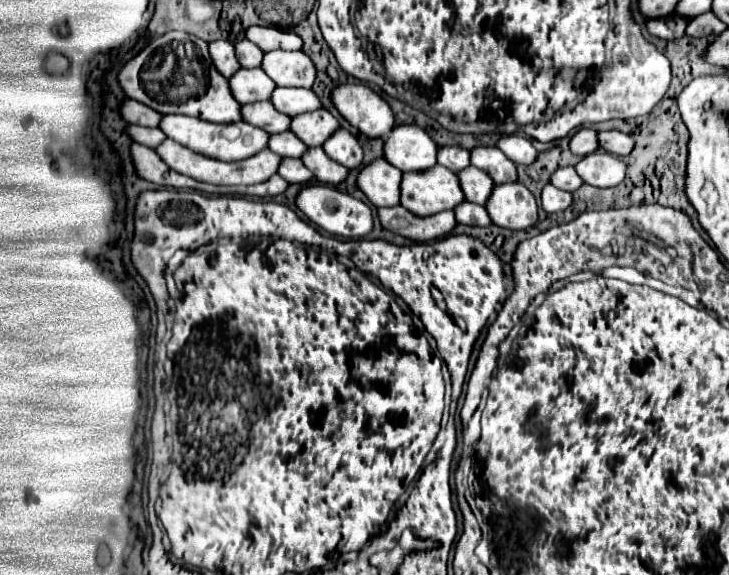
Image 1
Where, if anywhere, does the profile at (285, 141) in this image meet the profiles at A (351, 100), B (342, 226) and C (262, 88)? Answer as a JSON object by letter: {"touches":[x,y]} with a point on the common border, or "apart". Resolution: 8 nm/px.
{"A":"apart","B":"apart","C":"apart"}

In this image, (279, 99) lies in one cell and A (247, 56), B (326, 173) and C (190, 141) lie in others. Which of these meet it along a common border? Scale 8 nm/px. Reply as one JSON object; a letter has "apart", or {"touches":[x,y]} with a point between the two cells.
{"A":"apart","B":"apart","C":"apart"}

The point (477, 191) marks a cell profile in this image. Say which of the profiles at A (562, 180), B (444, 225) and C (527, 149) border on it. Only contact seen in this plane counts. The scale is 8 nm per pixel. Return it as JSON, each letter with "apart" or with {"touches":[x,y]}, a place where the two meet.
{"A":"apart","B":"apart","C":"apart"}

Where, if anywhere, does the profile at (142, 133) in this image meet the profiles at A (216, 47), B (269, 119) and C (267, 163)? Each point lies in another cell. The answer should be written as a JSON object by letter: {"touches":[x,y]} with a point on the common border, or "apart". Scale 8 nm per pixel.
{"A":"apart","B":"apart","C":{"touches":[160,143]}}

